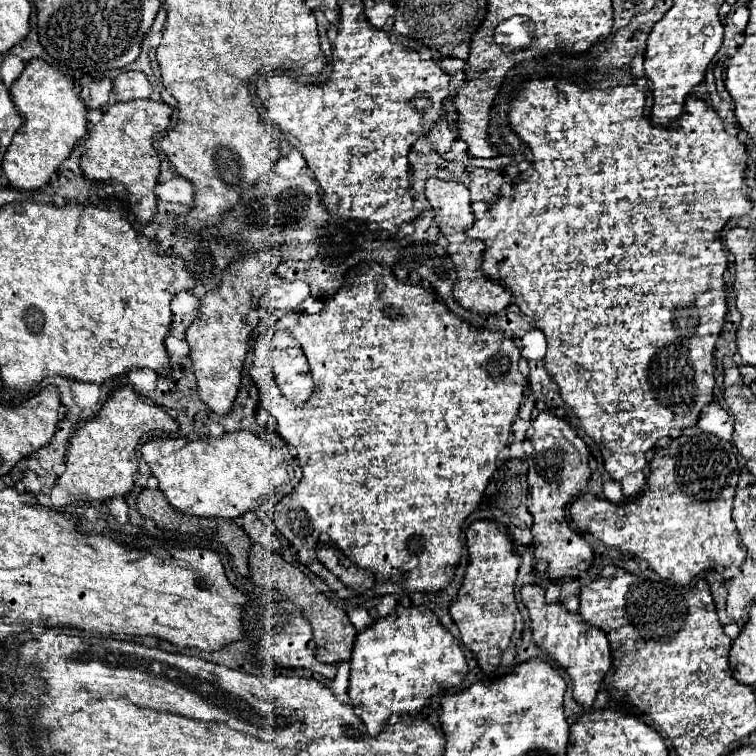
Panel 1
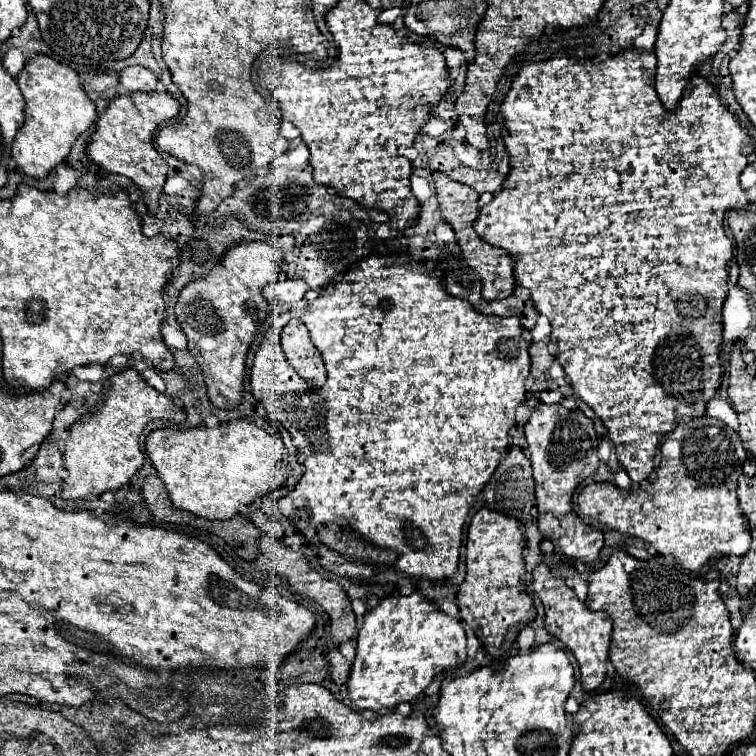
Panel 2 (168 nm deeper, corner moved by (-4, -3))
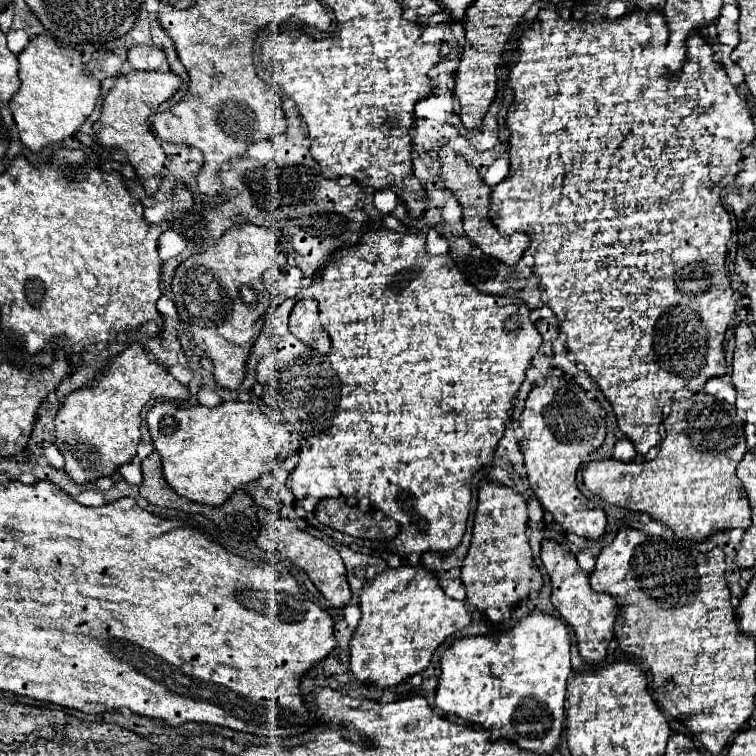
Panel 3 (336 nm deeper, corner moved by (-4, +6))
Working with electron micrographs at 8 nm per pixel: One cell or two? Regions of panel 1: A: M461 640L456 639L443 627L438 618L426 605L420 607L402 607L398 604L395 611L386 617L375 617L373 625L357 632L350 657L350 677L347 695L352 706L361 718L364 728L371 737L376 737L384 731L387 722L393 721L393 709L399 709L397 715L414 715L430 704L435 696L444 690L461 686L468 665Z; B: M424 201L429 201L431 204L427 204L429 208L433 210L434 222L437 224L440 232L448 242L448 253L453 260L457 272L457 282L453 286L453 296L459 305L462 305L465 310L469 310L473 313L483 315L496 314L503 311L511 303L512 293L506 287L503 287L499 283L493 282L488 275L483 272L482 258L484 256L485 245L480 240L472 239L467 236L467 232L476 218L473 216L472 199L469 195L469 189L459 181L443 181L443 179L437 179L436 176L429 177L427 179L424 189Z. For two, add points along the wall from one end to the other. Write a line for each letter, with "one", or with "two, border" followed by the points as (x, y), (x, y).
A: one
B: one

